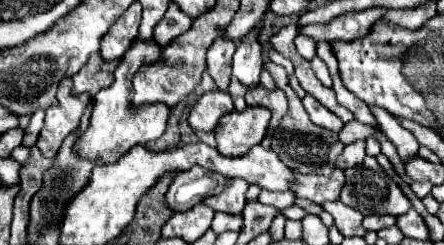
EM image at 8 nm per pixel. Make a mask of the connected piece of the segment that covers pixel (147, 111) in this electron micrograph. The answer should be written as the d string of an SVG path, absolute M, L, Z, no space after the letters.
M132 44L132 48L122 56L120 66L114 72L114 82L112 86L100 90L96 98L96 106L92 110L90 126L88 130L76 140L74 152L82 160L96 162L100 160L102 164L116 162L116 158L124 156L130 148L136 144L148 144L150 140L156 140L158 136L164 134L166 130L166 120L168 120L168 106L164 104L144 104L140 110L134 110L132 106L132 76L138 72L138 68L146 62L156 62L160 58L160 48L156 44Z

